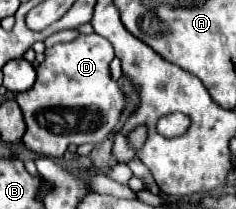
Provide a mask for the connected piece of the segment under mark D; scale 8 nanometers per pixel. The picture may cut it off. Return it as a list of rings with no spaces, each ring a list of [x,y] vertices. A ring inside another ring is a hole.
[[[96,33],[80,35],[72,43],[62,43],[62,45],[54,45],[54,47],[46,49],[46,61],[36,67],[38,79],[36,79],[34,89],[16,95],[16,103],[20,105],[24,119],[26,119],[26,125],[28,125],[26,135],[22,137],[22,143],[30,151],[40,153],[40,155],[62,157],[66,153],[68,145],[82,145],[82,143],[100,145],[102,141],[106,141],[106,137],[116,129],[120,115],[126,107],[126,93],[120,89],[120,85],[110,75],[110,61],[112,59],[114,59],[114,53],[106,51],[106,39],[98,37]],[[56,107],[64,109],[64,111],[74,111],[78,115],[76,129],[68,129],[68,125],[62,121],[62,115],[56,113]]]

